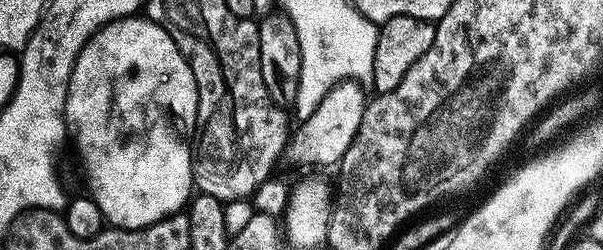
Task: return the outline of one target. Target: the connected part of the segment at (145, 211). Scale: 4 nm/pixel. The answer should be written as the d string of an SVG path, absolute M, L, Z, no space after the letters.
M124 18L113 24L108 24L106 28L101 28L96 32L95 37L83 48L83 53L79 55L75 63L71 80L67 84L67 101L63 107L66 123L69 125L70 131L71 128L75 131L75 148L79 151L79 160L83 163L88 178L91 179L90 195L97 202L99 209L102 210L103 219L108 225L126 230L148 228L151 224L156 224L158 220L163 220L167 216L174 216L192 199L192 136L195 130L195 115L197 114L197 102L199 101L193 70L189 66L187 57L181 54L181 50L173 42L173 38L161 25L155 23L154 19L139 19Z

